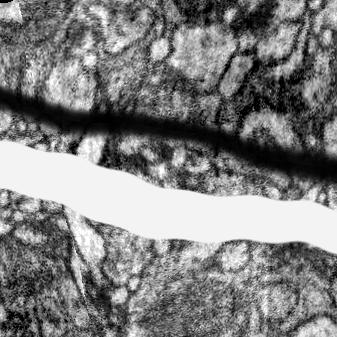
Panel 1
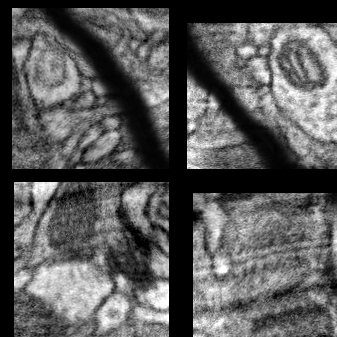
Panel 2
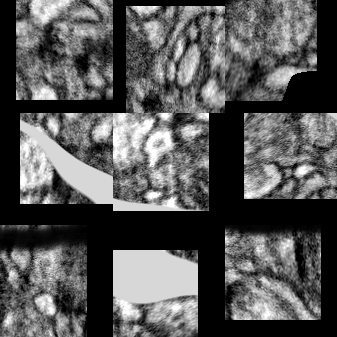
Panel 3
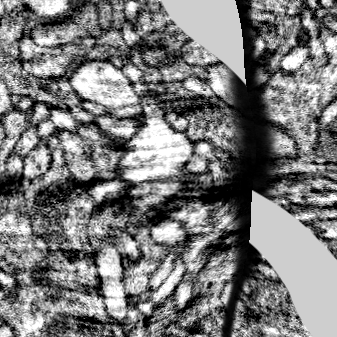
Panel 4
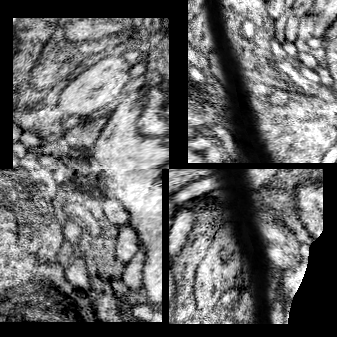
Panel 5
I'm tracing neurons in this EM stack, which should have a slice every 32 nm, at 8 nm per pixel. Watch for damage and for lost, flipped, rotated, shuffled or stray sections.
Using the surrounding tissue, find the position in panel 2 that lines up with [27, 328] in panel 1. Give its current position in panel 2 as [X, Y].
[245, 282]

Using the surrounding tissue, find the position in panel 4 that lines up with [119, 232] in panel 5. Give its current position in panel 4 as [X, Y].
[161, 254]

